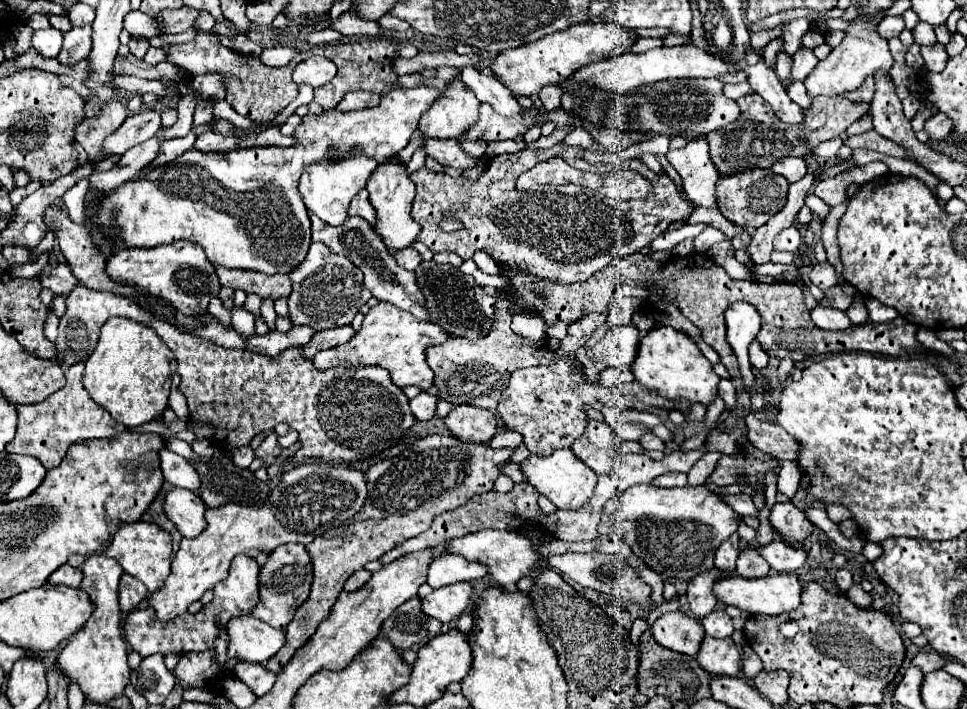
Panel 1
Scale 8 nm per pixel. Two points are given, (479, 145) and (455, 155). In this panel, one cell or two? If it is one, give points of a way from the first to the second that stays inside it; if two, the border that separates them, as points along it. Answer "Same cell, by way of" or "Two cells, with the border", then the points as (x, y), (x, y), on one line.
Two cells, with the border (460, 141), (461, 146), (470, 155), (476, 155), (478, 159), (482, 160)

